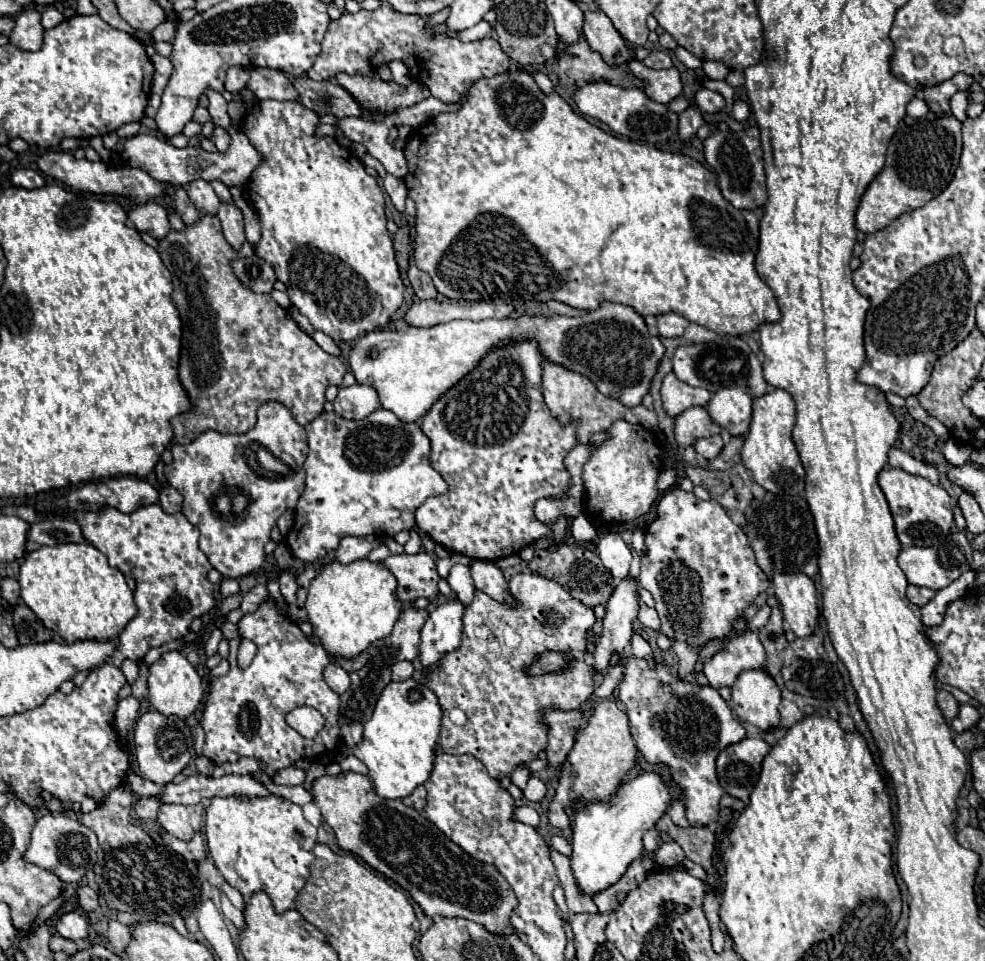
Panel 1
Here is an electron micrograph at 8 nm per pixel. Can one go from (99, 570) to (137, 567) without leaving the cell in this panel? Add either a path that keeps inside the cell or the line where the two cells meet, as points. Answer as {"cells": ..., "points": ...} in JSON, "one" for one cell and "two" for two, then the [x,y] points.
{"cells":"two","points":[[87,543],[93,544],[99,552],[105,554],[109,564],[112,567],[118,568],[125,575]]}

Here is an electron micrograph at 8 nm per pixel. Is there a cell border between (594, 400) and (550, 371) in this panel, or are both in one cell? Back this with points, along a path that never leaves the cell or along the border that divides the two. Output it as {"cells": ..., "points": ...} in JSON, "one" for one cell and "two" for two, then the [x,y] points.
{"cells":"one","points":[[572,393],[563,376]]}

